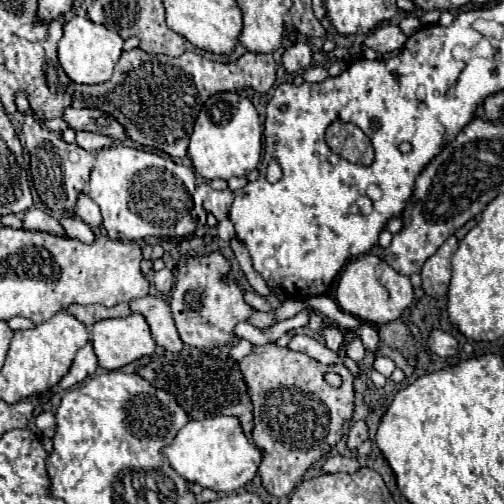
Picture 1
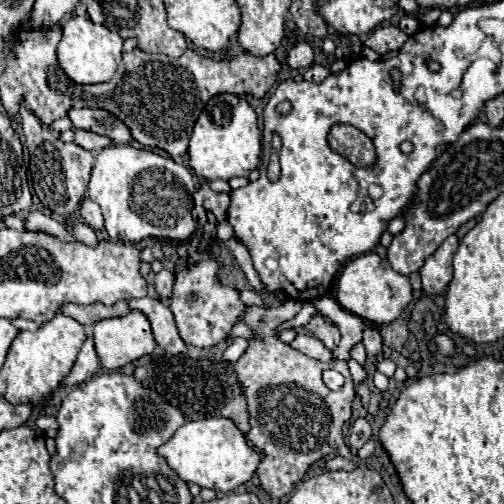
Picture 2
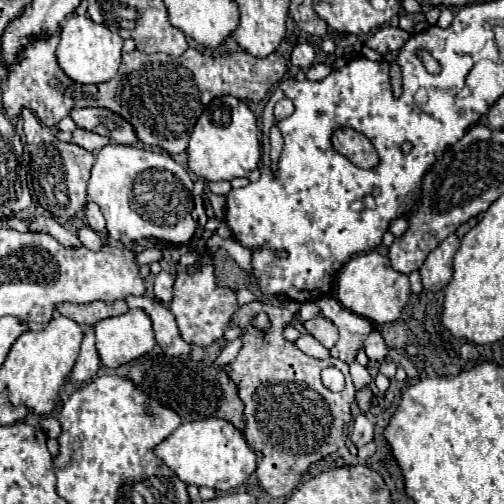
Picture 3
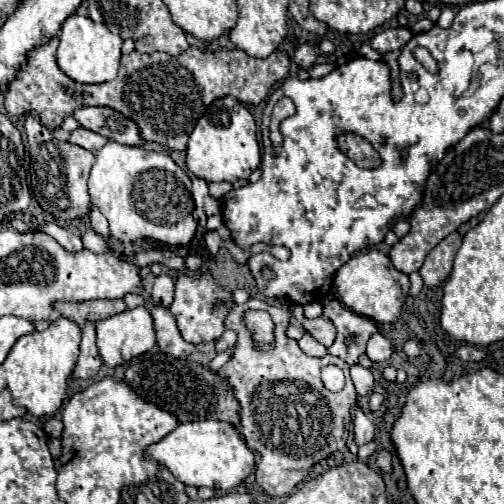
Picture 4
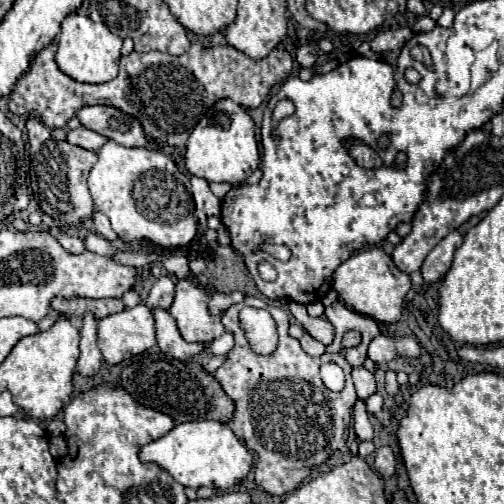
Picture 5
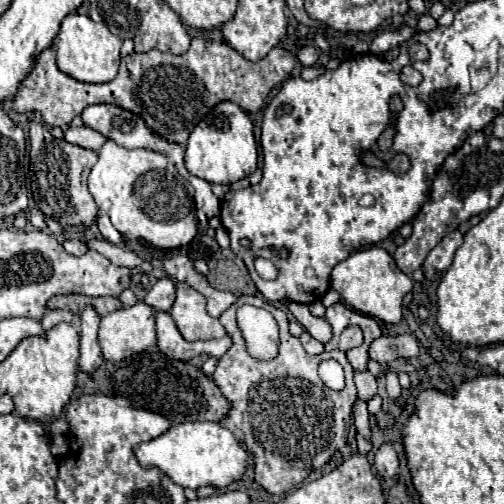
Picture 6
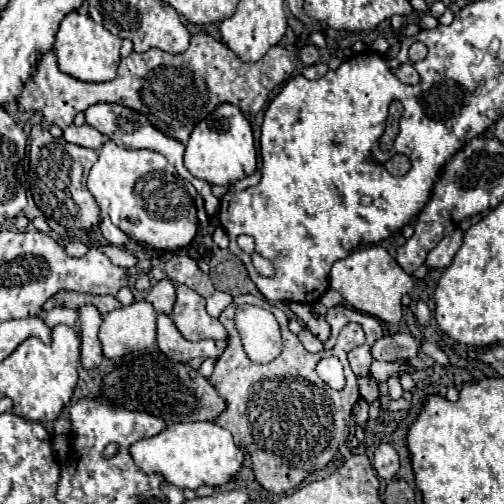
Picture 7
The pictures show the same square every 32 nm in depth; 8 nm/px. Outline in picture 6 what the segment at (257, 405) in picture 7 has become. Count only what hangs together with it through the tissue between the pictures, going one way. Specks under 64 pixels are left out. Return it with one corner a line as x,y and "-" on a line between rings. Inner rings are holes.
240,296
226,312
220,314
220,322
232,336
232,346
220,358
212,374
222,396
230,402
230,412
218,424
228,428
252,454
256,482
270,494
282,496
294,490
312,470
322,468
346,438
346,430
352,420
352,406
356,402
354,372
346,352
362,344
362,330
358,326
348,326
342,332
336,350
312,356
302,348
300,340
290,334
287,314
258,296
-
242,304
252,304
274,314
280,326
280,354
272,362
248,358
244,340
236,328
236,308
-
328,358
336,358
344,366
346,388
340,392
326,388
316,372
318,362

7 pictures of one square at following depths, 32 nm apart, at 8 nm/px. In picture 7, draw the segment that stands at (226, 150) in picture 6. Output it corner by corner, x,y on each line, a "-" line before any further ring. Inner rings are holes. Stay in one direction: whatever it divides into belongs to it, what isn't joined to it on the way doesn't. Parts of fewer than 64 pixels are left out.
222,104
192,130
184,152
184,166
190,170
192,176
220,186
230,186
232,182
256,172
256,146
252,126
240,112
240,108

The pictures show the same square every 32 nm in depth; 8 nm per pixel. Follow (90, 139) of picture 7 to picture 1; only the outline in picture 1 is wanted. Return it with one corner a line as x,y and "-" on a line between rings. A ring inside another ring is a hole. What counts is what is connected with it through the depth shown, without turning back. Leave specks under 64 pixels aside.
76,132
76,144
82,146
88,152
98,152
106,146
112,146
112,138
102,136
102,134
94,134
94,132

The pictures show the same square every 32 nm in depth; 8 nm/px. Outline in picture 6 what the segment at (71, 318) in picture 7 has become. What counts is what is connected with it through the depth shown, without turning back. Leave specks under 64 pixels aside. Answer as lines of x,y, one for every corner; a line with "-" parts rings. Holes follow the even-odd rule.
48,310
48,312
44,314
42,324
44,324
46,330
50,330
52,326
56,326
56,324
60,324
60,322
68,322
68,324
72,324
74,318
76,318
76,314
70,312
70,310

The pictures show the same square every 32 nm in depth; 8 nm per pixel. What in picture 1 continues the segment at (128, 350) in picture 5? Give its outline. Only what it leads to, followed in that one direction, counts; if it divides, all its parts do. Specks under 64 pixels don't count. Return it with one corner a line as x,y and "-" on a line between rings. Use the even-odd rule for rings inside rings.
132,312
126,318
112,318
112,320
100,320
92,326
92,344
94,352
98,356
98,364
104,370
118,370
146,354
152,354
156,348
156,342
150,334
150,326
142,314

